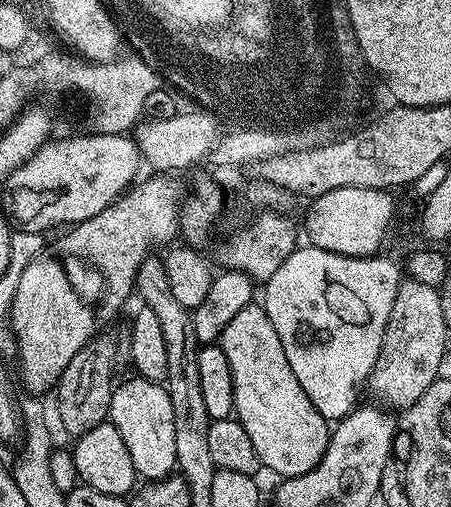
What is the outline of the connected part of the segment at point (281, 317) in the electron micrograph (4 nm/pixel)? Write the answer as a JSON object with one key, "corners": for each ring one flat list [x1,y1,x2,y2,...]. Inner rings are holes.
{"corners":[[303,244,265,284,267,295,261,299,261,305,273,328,277,328,277,336,281,336,281,348,285,348,289,368,293,368,293,376,297,376,301,388,305,388,309,400,313,400,317,412,321,412,325,419,338,420,355,409,360,401,359,386,361,390,371,377,371,370,381,352,389,312,393,308,393,300,397,300,401,281,400,263,398,266,393,259,381,257,350,258,349,255,334,254,333,251]]}

